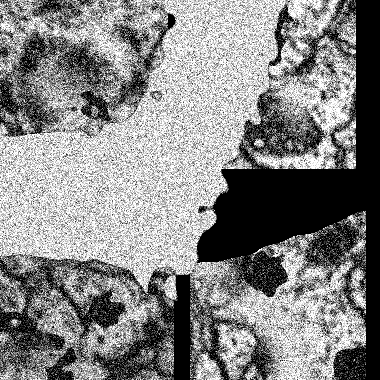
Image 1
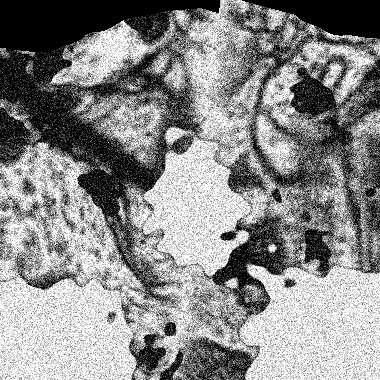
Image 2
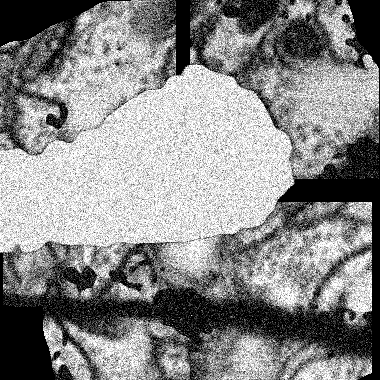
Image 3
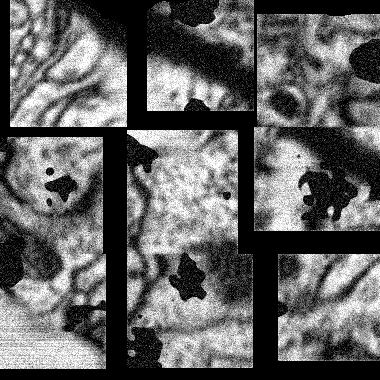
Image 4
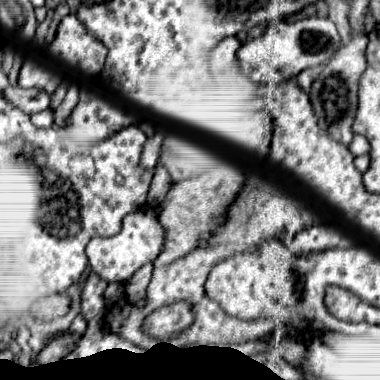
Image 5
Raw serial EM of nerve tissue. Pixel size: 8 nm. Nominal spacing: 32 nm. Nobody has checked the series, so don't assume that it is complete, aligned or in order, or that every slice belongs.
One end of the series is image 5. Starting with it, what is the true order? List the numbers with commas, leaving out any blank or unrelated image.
5, 3, 1, 4, 2

